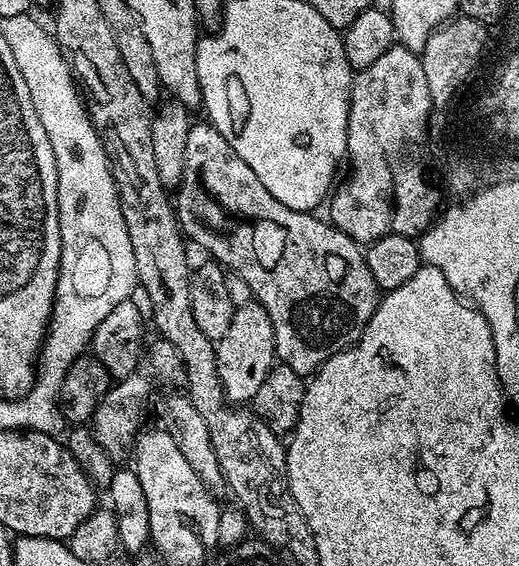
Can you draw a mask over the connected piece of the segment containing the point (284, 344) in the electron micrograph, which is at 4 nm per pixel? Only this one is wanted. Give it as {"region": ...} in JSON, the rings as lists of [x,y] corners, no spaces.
{"region":[[[193,123],[192,129],[188,132],[184,173],[181,176],[179,187],[174,192],[174,211],[176,213],[176,220],[180,224],[181,233],[191,243],[193,240],[198,247],[205,248],[212,255],[209,257],[215,263],[223,266],[231,275],[241,276],[246,282],[246,286],[250,286],[255,303],[262,305],[266,310],[266,314],[270,314],[270,322],[274,326],[276,354],[279,363],[290,366],[290,370],[294,370],[299,376],[305,378],[311,377],[334,354],[344,352],[347,348],[352,347],[359,340],[360,335],[364,333],[364,329],[368,327],[370,318],[376,312],[376,307],[380,304],[382,290],[374,282],[374,274],[370,274],[370,266],[366,259],[365,249],[354,241],[343,227],[337,226],[327,219],[324,219],[325,221],[319,220],[316,214],[312,212],[299,212],[293,208],[282,206],[282,202],[278,202],[278,198],[274,198],[274,194],[270,194],[270,190],[266,190],[266,186],[262,186],[262,182],[258,182],[258,174],[254,174],[254,170],[250,170],[250,166],[246,166],[246,162],[242,162],[242,158],[238,158],[238,154],[230,146],[230,142],[226,142],[226,138],[222,138],[222,134],[218,134],[218,130],[210,123]]]}

